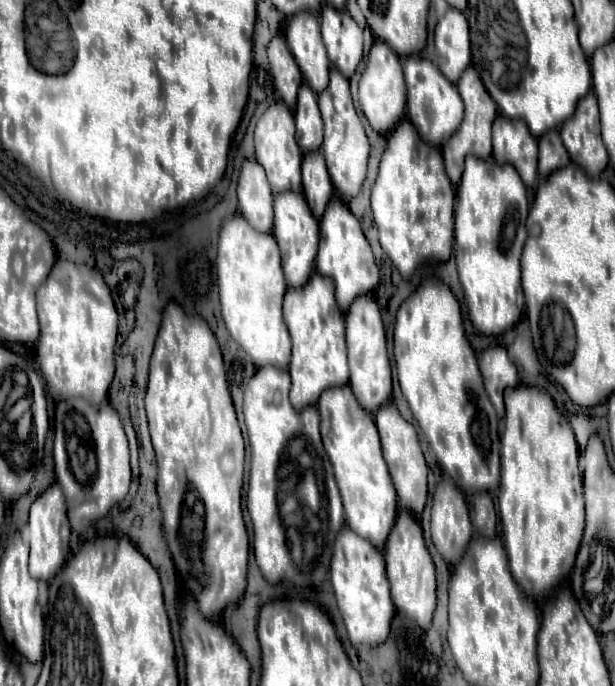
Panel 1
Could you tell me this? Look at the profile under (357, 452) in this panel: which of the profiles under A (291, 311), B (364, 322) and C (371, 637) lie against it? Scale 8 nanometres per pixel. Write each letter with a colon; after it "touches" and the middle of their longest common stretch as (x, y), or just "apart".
A: touches (330, 387)
B: touches (358, 401)
C: touches (362, 537)

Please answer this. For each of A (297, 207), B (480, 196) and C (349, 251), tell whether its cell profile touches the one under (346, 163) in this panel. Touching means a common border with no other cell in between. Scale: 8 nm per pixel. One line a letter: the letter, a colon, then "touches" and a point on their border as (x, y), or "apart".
A: apart
B: apart
C: touches (340, 198)

